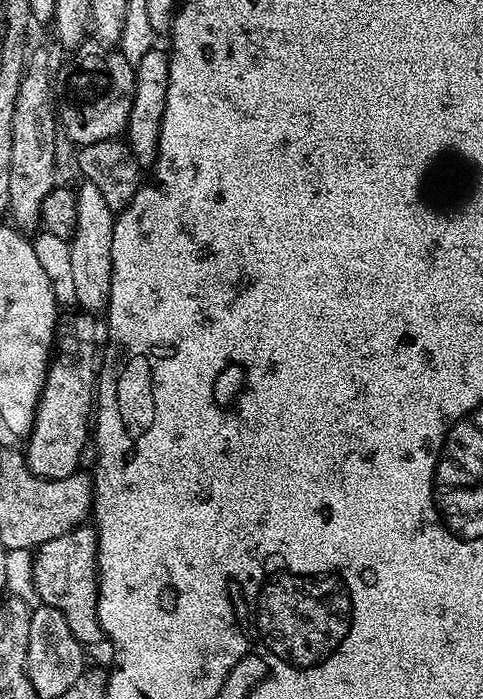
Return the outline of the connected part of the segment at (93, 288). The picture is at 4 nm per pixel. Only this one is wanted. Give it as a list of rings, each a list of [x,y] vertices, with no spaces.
[[[87,182],[75,189],[78,202],[78,218],[76,233],[69,243],[71,273],[74,274],[74,289],[77,294],[76,303],[85,313],[103,313],[108,307],[110,286],[112,285],[112,235],[116,225],[116,216],[112,208],[106,206],[106,198],[102,198],[102,190]]]

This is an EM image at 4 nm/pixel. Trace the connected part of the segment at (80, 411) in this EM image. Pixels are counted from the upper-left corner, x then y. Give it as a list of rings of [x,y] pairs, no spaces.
[[[40,398],[36,421],[27,437],[26,459],[34,470],[42,470],[49,480],[61,480],[81,467],[84,447],[90,444],[90,421],[94,416],[94,400],[48,400]]]

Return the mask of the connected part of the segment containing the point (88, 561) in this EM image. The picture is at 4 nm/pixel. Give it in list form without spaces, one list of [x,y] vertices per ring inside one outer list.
[[[81,526],[54,538],[50,542],[40,545],[35,553],[32,565],[34,566],[34,586],[41,601],[59,612],[67,613],[68,592],[91,601],[94,596],[94,585],[98,580],[96,567],[96,529],[92,526]]]

